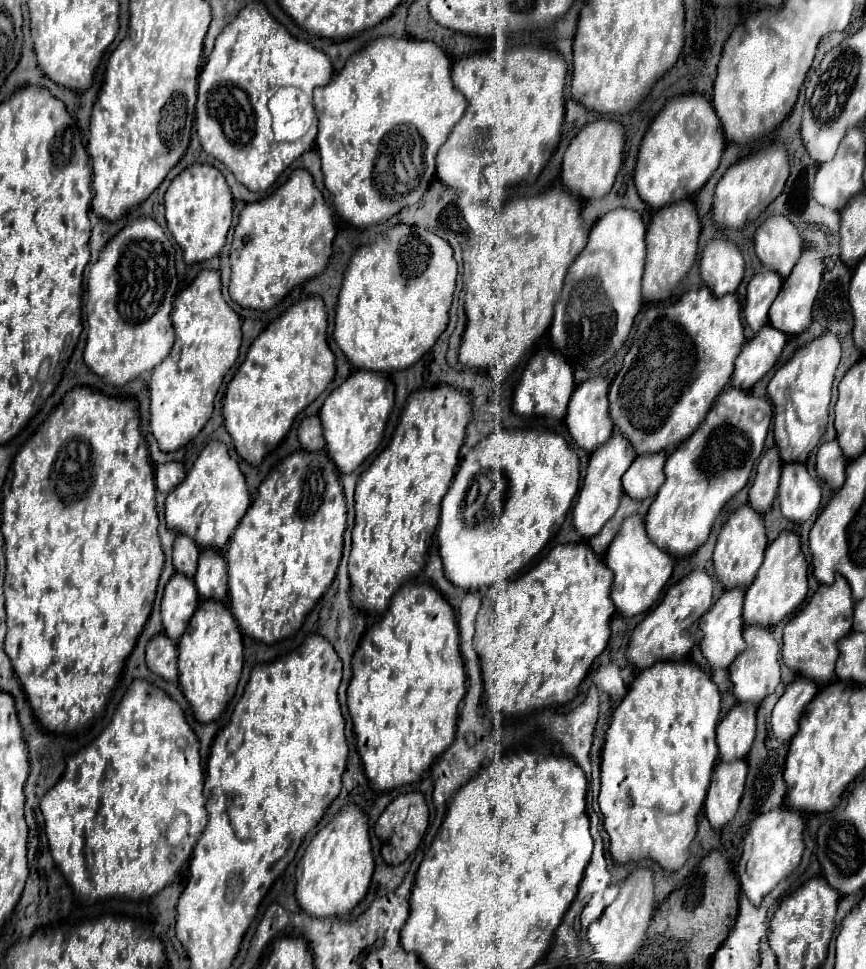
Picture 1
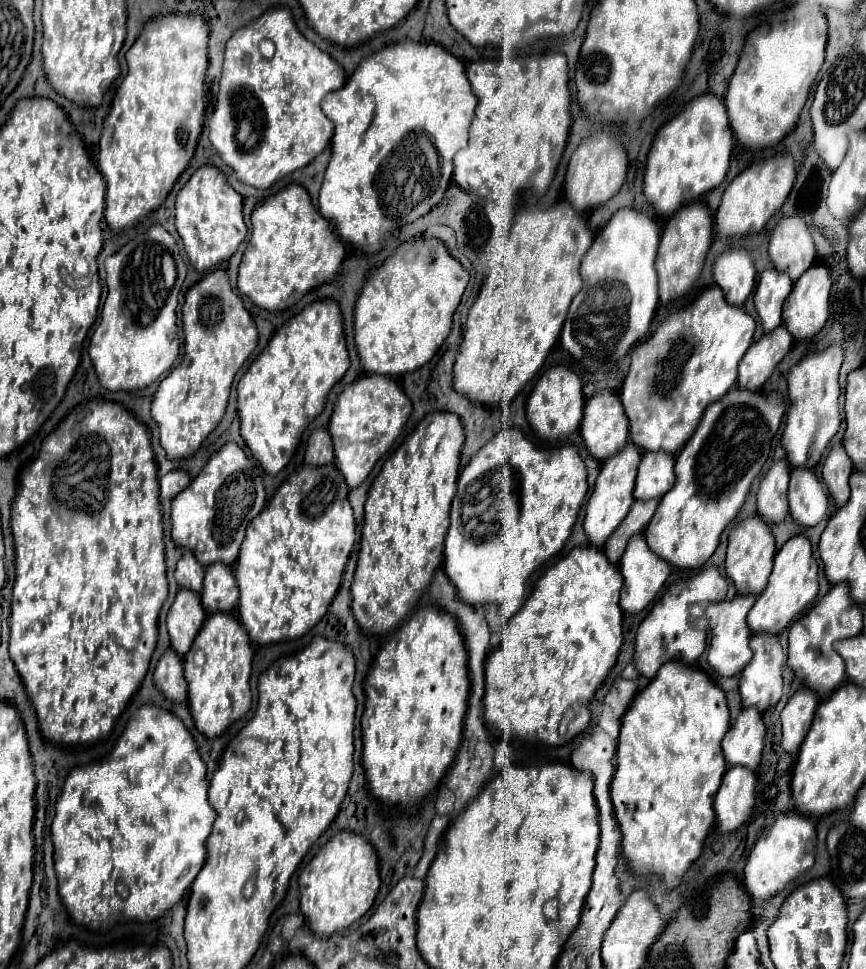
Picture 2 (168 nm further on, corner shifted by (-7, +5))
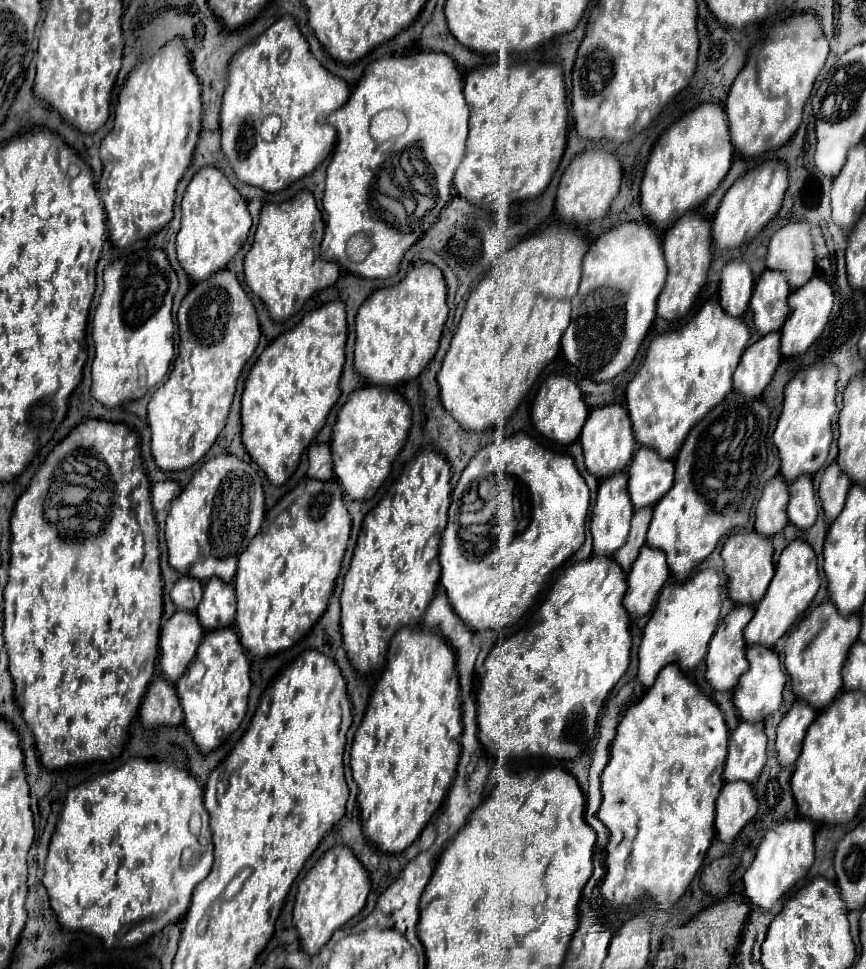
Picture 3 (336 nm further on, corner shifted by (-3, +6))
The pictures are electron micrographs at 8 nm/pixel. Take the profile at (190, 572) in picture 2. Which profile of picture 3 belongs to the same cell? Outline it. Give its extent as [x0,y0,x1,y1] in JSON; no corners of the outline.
[171,576,203,612]

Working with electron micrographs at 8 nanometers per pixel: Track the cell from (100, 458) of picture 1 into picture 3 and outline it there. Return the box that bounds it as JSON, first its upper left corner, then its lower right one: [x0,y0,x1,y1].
[3,420,163,770]

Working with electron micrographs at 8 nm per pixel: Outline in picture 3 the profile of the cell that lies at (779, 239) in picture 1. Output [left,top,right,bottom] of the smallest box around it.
[767,222,815,290]

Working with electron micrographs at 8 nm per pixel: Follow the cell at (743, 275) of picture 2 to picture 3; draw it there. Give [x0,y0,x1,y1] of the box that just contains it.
[719,260,753,318]

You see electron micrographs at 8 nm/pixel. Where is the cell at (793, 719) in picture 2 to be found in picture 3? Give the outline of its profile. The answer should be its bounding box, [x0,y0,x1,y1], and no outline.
[775,700,817,768]

